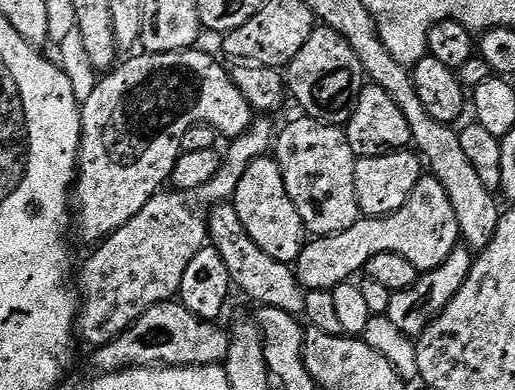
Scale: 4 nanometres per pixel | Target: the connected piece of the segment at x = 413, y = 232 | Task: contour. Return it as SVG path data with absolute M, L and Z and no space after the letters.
M428 173L414 185L414 193L410 193L406 205L392 215L362 217L342 233L305 242L294 270L300 284L308 291L331 291L339 283L349 282L353 278L351 275L359 276L367 268L370 257L378 257L378 253L398 253L398 257L406 257L410 265L423 273L438 269L461 243L454 205L450 205L442 181Z

